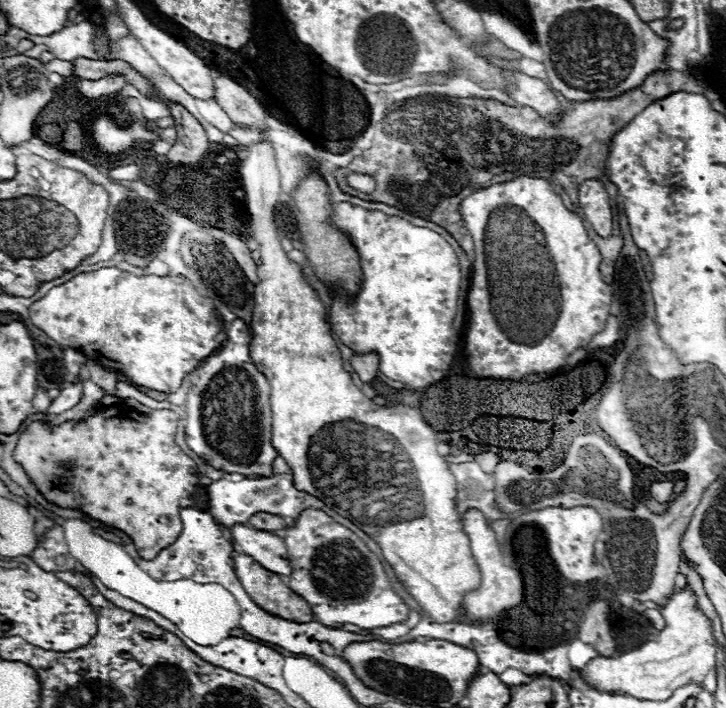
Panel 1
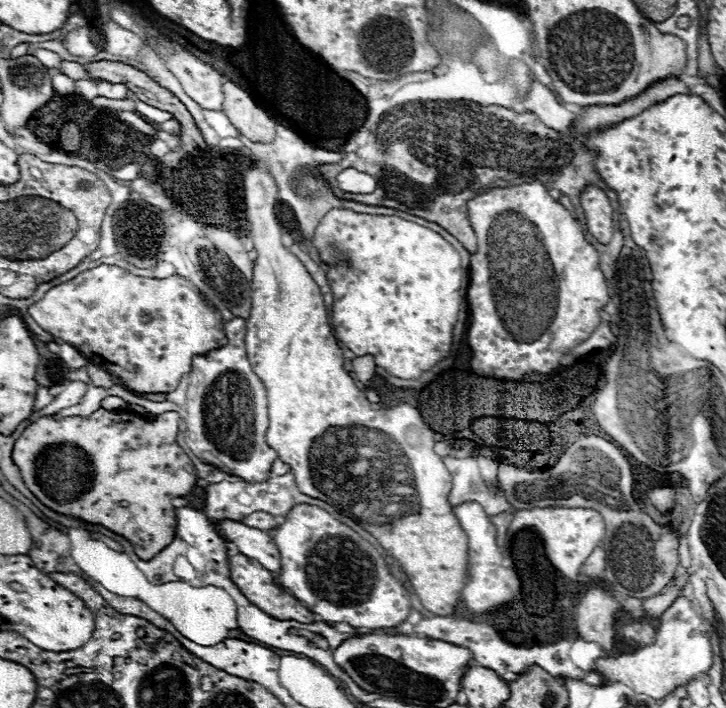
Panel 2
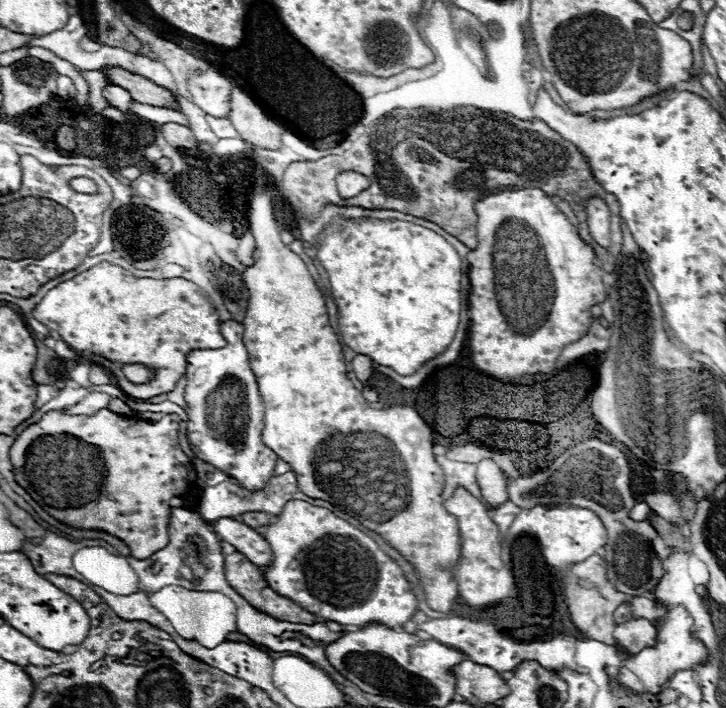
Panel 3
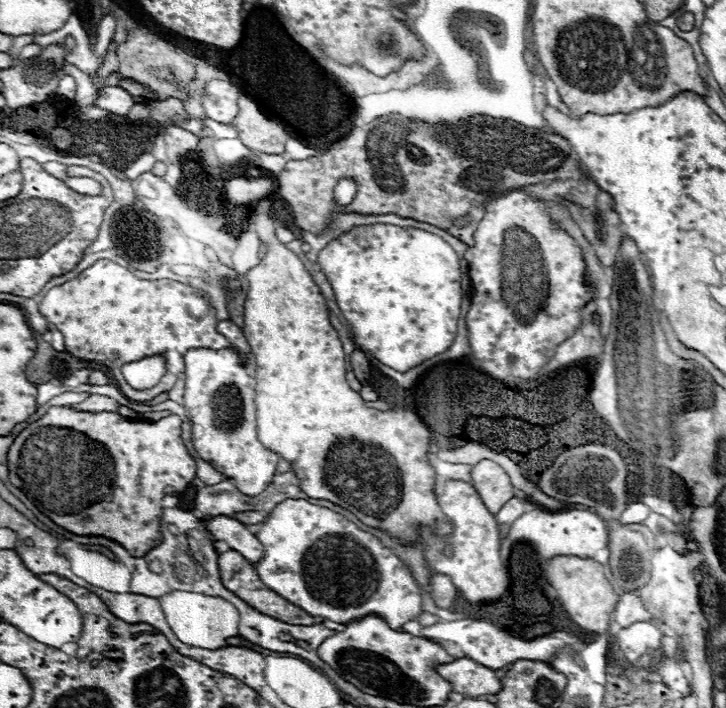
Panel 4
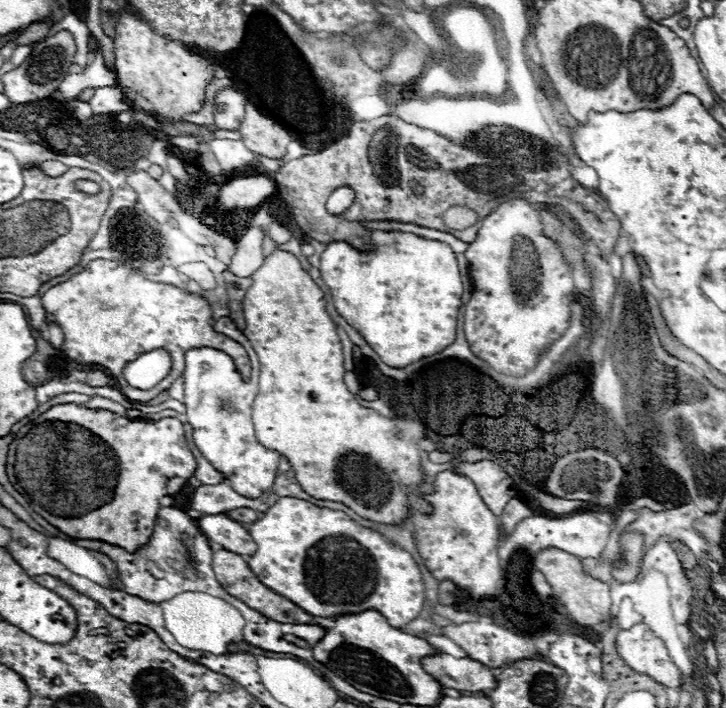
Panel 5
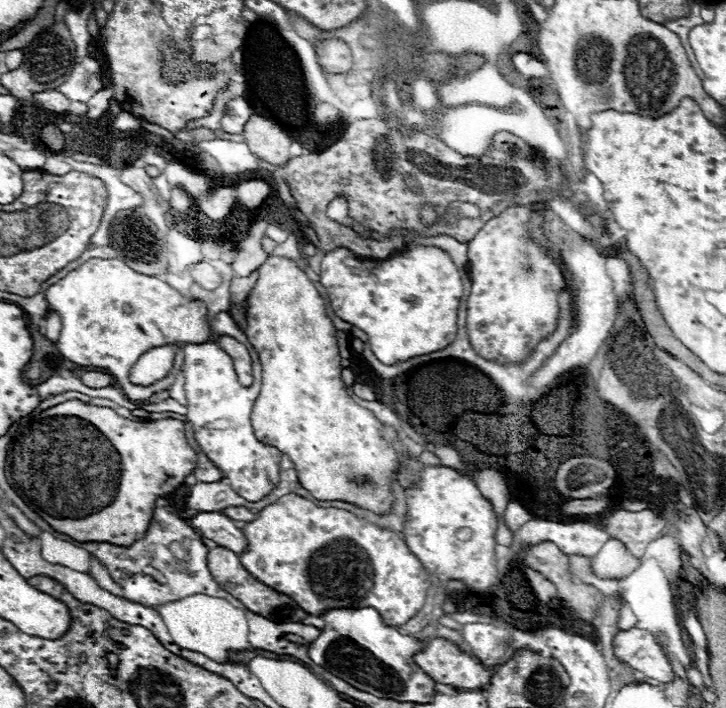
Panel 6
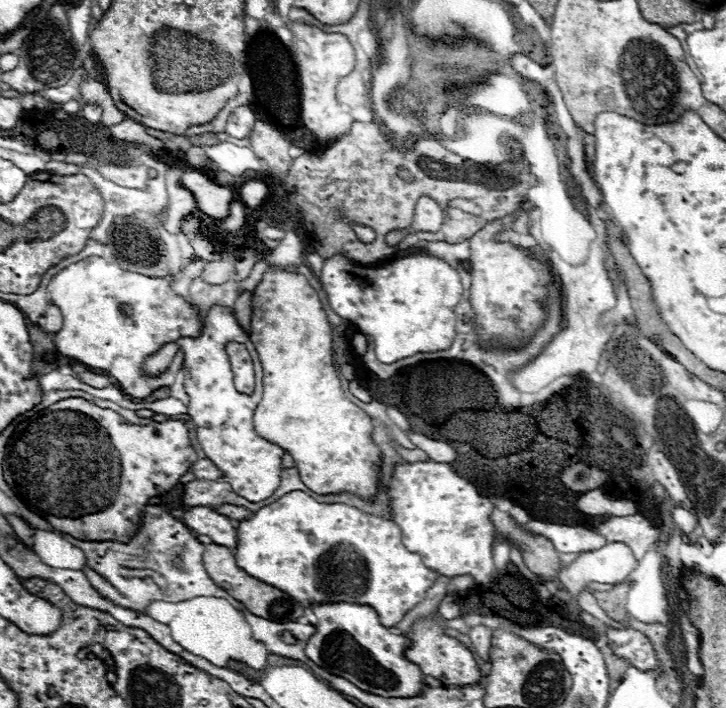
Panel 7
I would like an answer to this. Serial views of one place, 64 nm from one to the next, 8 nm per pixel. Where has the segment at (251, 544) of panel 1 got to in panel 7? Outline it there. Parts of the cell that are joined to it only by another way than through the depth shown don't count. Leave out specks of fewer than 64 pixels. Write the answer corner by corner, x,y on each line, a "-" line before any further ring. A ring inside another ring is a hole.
184,506
184,524
196,534
208,536
214,544
236,548
236,530
228,516
206,506

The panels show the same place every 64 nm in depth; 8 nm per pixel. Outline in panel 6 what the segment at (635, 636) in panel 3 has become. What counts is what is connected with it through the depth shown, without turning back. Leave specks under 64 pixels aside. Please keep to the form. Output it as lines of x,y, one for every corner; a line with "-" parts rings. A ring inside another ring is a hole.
620,630
614,636
614,646
620,660
628,662
634,670
644,672
648,678
656,678
660,682
670,682
674,678
672,664
666,660
662,648
648,630

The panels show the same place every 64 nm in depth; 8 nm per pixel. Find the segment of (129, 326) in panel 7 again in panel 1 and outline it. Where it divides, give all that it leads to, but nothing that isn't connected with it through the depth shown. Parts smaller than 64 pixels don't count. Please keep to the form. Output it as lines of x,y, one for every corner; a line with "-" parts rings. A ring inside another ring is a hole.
100,268
82,272
70,282
54,286
44,298
30,306
32,324
44,330
60,346
72,346
94,362
118,370
128,382
158,392
176,392
184,376
198,362
222,348
226,342
226,324
218,316
214,304
202,298
184,276
134,276
120,268

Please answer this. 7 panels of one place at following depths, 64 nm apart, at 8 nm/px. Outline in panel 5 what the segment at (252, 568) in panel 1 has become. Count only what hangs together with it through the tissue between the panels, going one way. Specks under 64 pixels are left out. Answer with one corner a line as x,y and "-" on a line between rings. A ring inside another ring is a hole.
218,550
214,552
212,556
212,570
216,574
216,580
224,586
224,590
228,594
232,594
234,598
242,600
244,604
248,604
252,610
264,614
266,618
270,620
276,620
276,622
284,622
284,624
310,624
312,622
312,616
308,612
304,612
300,606
296,606
294,602
290,602
288,598
276,594
274,590
270,590
268,586
264,586
254,574
252,570
248,568
246,560
240,556
240,554
234,554
230,550

